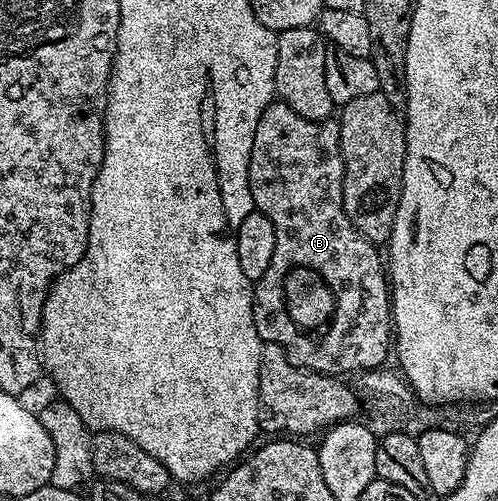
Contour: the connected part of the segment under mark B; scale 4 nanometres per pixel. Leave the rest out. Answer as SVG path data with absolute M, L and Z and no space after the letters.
M272 102L262 113L262 121L258 121L258 129L254 133L254 149L250 153L250 165L248 166L248 180L250 181L250 193L255 210L260 211L274 225L274 257L270 261L270 269L262 273L262 277L254 283L254 302L252 312L256 328L264 343L277 343L284 348L289 361L306 371L317 371L320 375L347 376L347 371L363 373L379 368L380 363L387 355L390 355L390 344L394 339L394 324L392 321L392 300L390 298L390 283L386 278L386 267L382 262L382 255L378 252L377 244L369 241L365 235L360 235L358 229L346 217L342 189L344 188L344 154L340 148L340 124L335 118L307 119L294 109L290 109L285 103Z

